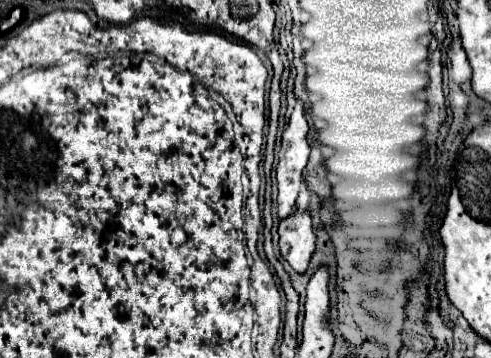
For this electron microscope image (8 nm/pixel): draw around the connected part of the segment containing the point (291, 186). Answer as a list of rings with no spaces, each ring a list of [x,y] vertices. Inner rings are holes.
[[[298,100],[292,112],[290,122],[282,134],[282,144],[278,152],[278,166],[276,166],[276,182],[278,182],[278,218],[284,220],[294,212],[294,204],[298,198],[300,182],[302,182],[302,168],[308,162],[310,146],[306,142],[308,122],[304,118],[304,104]]]

